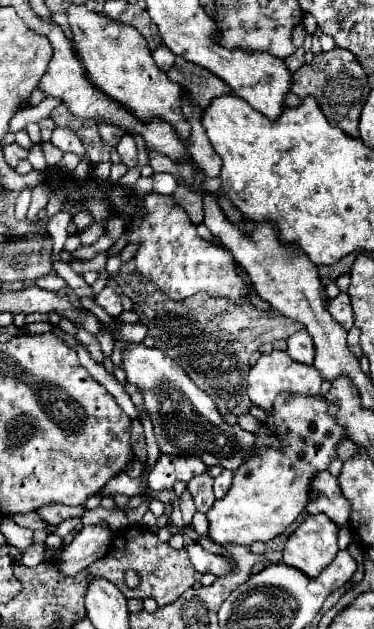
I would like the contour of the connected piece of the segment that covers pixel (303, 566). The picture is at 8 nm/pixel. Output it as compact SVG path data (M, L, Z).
M323 513L309 515L287 539L283 563L301 569L309 579L315 579L339 551L337 531L339 527Z

